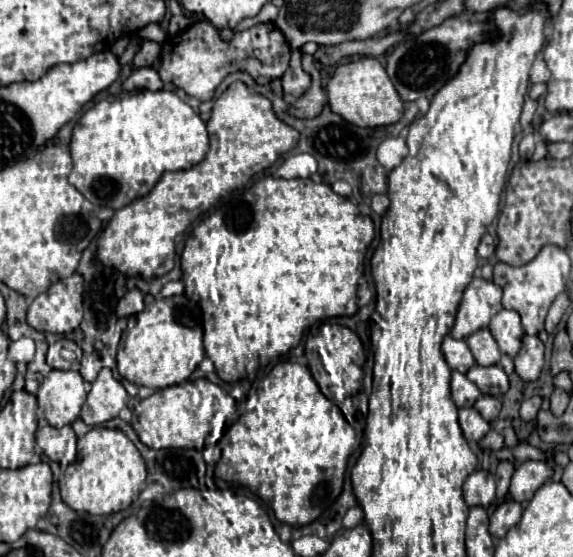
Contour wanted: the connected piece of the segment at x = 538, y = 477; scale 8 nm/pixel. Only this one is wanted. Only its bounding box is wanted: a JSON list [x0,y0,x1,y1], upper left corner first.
[510,461,552,503]

